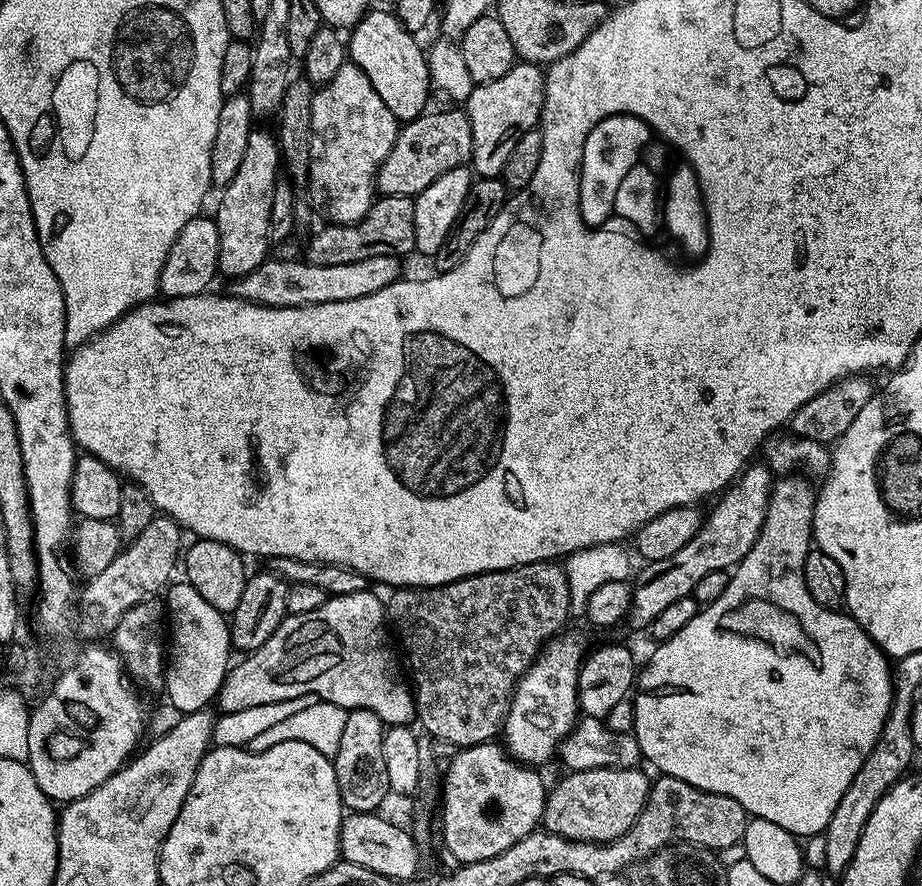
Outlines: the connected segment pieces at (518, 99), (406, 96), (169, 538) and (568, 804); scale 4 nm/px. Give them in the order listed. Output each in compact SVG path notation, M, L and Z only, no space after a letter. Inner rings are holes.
M516 62L508 73L485 84L477 84L466 101L472 134L470 167L477 177L499 177L506 166L506 158L514 151L522 134L539 125L544 109L545 69L538 64Z
M395 11L365 12L363 18L350 29L349 36L352 37L347 37L346 47L351 63L357 64L366 74L366 78L370 78L370 86L374 86L374 90L378 90L378 98L382 98L382 102L390 106L390 114L394 114L400 122L407 122L424 115L429 107L428 92L433 91L432 80L428 77L428 57L425 49L423 47L420 49L420 44L416 41L419 39L408 32L402 26L402 22L398 22Z
M157 514L150 526L142 530L142 534L138 534L121 547L114 562L110 562L110 566L106 566L102 574L91 577L85 583L88 584L85 588L83 585L78 594L78 632L80 628L85 641L104 638L100 636L111 637L126 610L138 606L138 602L159 597L169 587L173 579L172 571L175 568L177 571L178 561L182 556L180 535L182 529L179 524L168 516Z
M591 768L581 772L569 771L556 785L551 785L544 802L543 831L553 832L567 840L590 842L591 844L608 844L611 840L622 838L634 826L638 814L648 801L650 776L635 768Z

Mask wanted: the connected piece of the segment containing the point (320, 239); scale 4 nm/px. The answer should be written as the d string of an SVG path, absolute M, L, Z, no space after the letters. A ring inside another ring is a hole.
M381 195L357 224L325 223L323 227L308 244L306 259L310 264L342 266L346 262L362 262L362 258L378 258L378 254L404 258L407 252L416 252L414 199L410 196Z

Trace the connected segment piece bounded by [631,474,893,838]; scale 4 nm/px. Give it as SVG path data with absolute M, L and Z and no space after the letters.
M784 474L773 483L772 492L768 496L768 505L766 506L764 528L758 534L754 546L750 546L750 554L746 554L746 558L742 558L731 575L729 575L728 585L722 594L722 598L718 598L712 604L703 605L703 607L697 611L696 616L690 618L690 622L686 622L686 626L682 626L682 630L678 630L678 634L674 634L668 640L659 641L659 643L655 645L656 649L653 650L652 657L650 657L645 664L643 661L642 667L639 669L631 702L634 710L633 733L640 747L641 757L643 757L645 761L649 760L649 762L657 768L655 770L657 773L673 776L682 782L686 782L690 786L701 788L707 792L726 794L730 798L734 798L734 802L741 804L741 806L747 810L749 817L756 817L758 819L774 822L775 825L782 826L782 829L788 831L790 835L797 838L804 838L804 836L819 837L821 833L823 833L824 828L830 822L830 814L834 814L834 810L838 806L842 794L846 794L846 786L850 786L850 782L854 782L854 774L858 774L858 769L862 767L862 762L866 762L866 754L870 754L870 750L874 750L874 742L878 742L878 738L882 734L882 726L886 722L888 711L892 705L893 669L890 667L889 657L885 656L884 651L868 637L866 630L851 614L845 614L840 610L822 607L818 602L814 602L814 598L810 598L810 590L806 590L806 586L804 585L804 563L814 544L812 539L812 519L814 518L817 489L814 487L814 484L812 488L811 482L808 481L806 477L798 475L799 474Z

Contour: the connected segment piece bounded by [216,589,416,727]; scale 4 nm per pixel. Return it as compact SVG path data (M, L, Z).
M369 589L357 594L329 597L318 610L307 614L287 615L267 642L229 669L216 699L219 711L234 713L244 708L292 700L312 693L321 701L336 704L347 711L356 708L372 710L389 727L409 725L415 719L415 695L409 683L400 676L388 632L390 636L385 603Z

